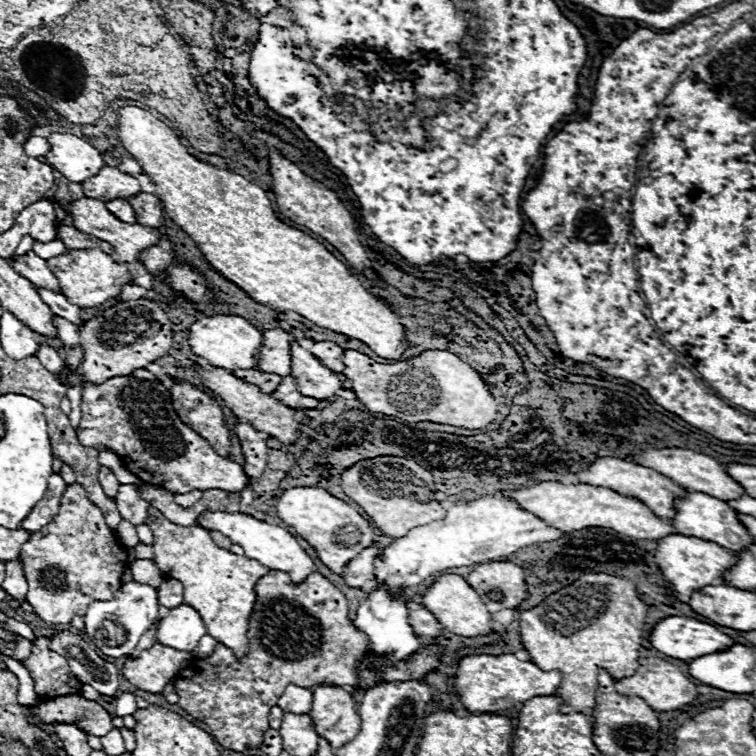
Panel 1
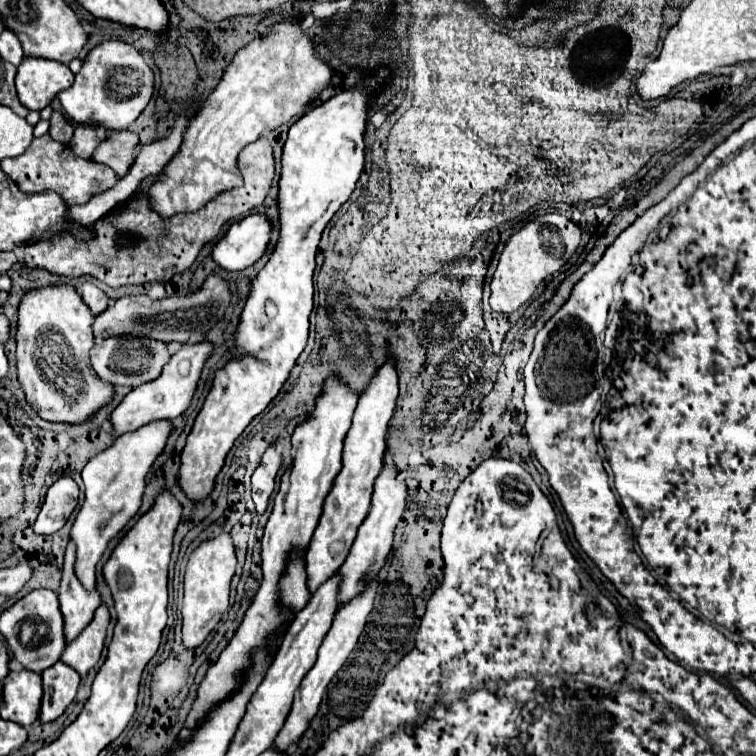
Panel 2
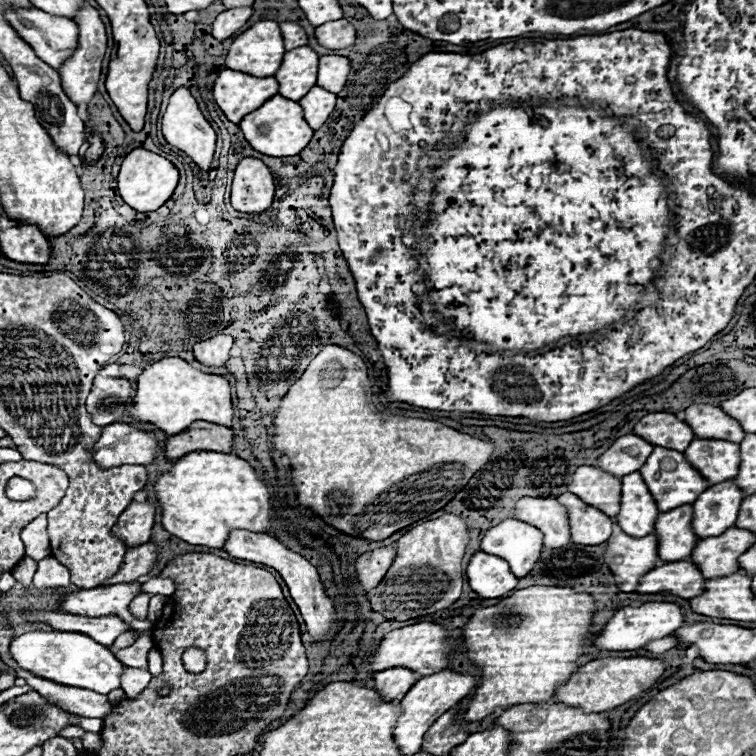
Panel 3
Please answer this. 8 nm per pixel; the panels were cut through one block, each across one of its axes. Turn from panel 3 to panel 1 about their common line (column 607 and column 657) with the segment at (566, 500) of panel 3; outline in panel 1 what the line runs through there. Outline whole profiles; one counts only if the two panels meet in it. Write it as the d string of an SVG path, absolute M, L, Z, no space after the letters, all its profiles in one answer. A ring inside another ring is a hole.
M542 482L534 488L522 488L522 490L510 490L502 492L506 498L516 500L522 508L532 512L534 516L542 518L550 526L556 526L560 530L582 530L582 528L610 528L620 534L626 534L630 538L640 540L660 540L666 536L674 536L672 522L662 520L660 516L654 516L646 504L640 500L622 496L610 488L602 486L588 486L588 484L560 484L560 482Z

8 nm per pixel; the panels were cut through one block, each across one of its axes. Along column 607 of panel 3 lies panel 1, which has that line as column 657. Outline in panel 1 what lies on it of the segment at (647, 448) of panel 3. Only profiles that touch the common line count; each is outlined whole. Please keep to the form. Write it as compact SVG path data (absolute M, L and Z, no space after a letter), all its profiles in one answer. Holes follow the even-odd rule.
M664 448L664 450L648 450L648 452L642 452L642 454L636 454L632 456L634 462L642 464L642 466L648 466L648 468L654 468L656 472L662 472L666 478L690 488L690 490L696 490L696 492L702 492L702 494L708 494L708 496L714 496L722 502L728 502L728 500L736 500L738 496L744 496L746 492L742 490L742 486L738 486L726 472L726 468L706 456L706 454L700 454L700 452L694 452L694 450L682 450L682 448Z

